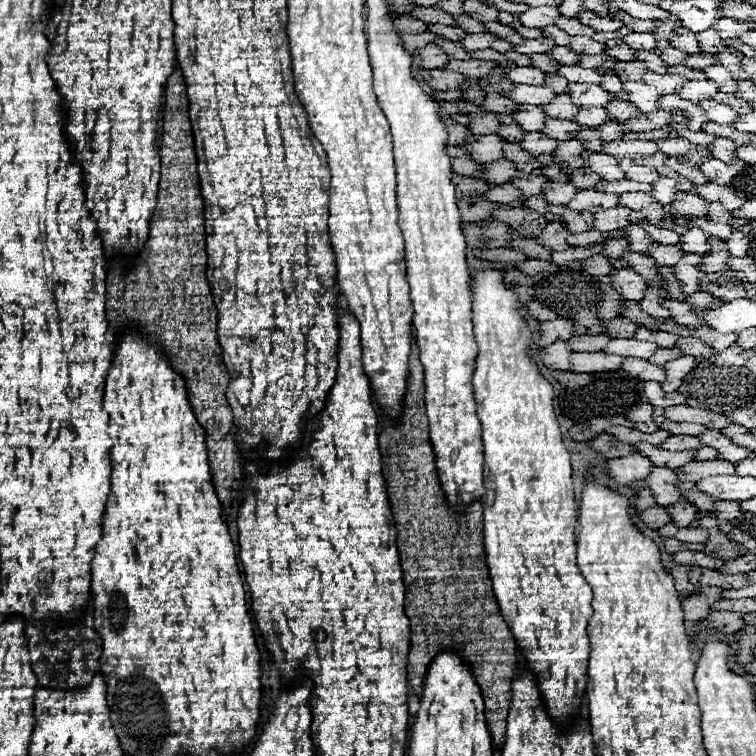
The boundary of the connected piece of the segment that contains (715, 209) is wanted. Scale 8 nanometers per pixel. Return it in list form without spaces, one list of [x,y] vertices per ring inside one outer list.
[[[715,201],[709,205],[709,211],[707,211],[707,217],[711,217],[713,221],[721,221],[721,223],[727,223],[731,227],[737,227],[737,229],[749,229],[749,219],[739,219],[735,217],[731,211],[727,211],[723,207],[723,203]]]

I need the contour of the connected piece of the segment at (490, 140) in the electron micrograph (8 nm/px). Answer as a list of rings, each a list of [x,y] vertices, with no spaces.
[[[493,133],[493,135],[477,135],[477,137],[469,139],[469,143],[465,143],[465,149],[473,155],[475,161],[491,163],[491,161],[505,157],[503,145],[505,145],[505,141],[501,141],[501,137],[497,137],[497,133]]]

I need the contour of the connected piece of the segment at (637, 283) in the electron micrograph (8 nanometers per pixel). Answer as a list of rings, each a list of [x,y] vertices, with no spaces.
[[[619,269],[619,271],[611,273],[611,279],[613,279],[613,285],[617,285],[617,291],[623,295],[623,299],[639,301],[645,295],[645,291],[649,289],[643,275],[639,275],[633,269]]]

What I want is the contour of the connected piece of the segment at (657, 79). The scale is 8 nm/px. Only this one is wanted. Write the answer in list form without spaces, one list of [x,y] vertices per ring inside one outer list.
[[[647,71],[643,75],[643,81],[649,85],[655,85],[659,95],[667,95],[667,93],[677,93],[677,89],[681,89],[689,79],[683,75],[659,75],[659,73]]]

